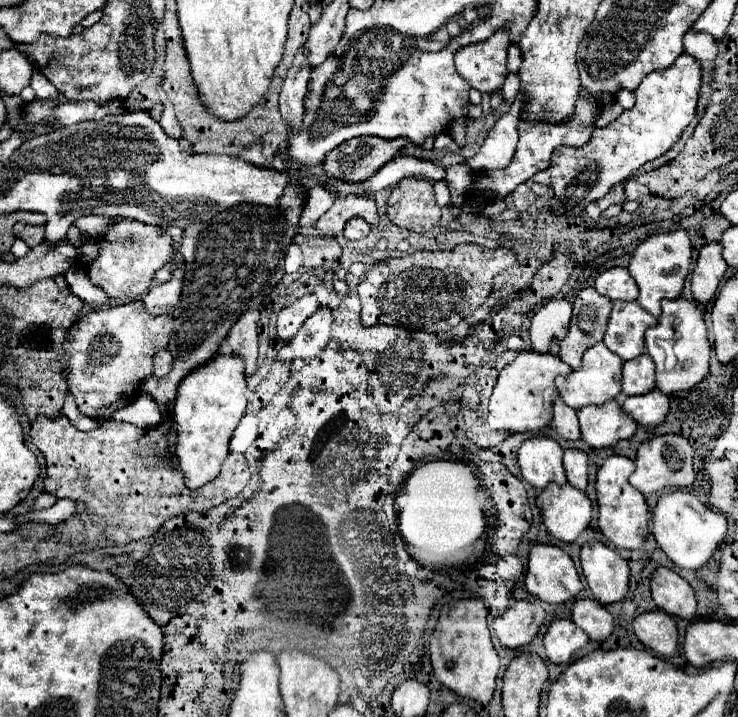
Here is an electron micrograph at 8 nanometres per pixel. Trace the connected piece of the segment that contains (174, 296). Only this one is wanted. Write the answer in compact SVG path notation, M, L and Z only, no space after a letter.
M176 268L170 276L168 282L162 282L154 288L150 288L144 294L144 306L150 314L160 316L160 314L172 314L172 310L176 308L176 304L180 302L180 288L182 288L182 278L184 278L184 270Z

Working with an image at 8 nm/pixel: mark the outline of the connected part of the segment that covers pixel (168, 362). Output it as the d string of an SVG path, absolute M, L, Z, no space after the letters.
M160 350L154 358L154 374L156 376L164 376L170 372L170 366L172 366L172 356L168 350Z

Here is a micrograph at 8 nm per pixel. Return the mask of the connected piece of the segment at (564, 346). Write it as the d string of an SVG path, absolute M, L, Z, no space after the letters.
M584 288L574 300L574 314L566 338L560 342L560 360L574 370L580 368L582 354L602 340L612 312L612 300L594 288Z

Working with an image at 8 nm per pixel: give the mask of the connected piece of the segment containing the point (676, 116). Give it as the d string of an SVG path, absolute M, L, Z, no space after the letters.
M682 54L672 68L648 74L634 92L638 104L632 110L624 110L622 116L608 126L596 128L588 144L580 148L556 148L552 154L552 166L536 174L550 180L554 190L550 212L556 216L574 216L576 212L582 212L590 202L608 194L612 184L620 184L642 164L668 152L696 114L700 84L702 74L698 62L692 56Z

